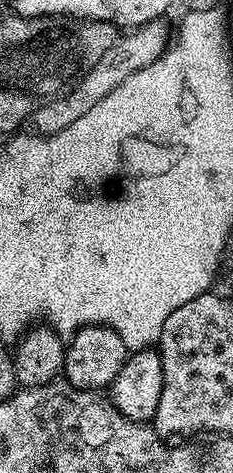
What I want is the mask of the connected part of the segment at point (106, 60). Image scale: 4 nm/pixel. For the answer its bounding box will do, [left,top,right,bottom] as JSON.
[29,18,173,135]

